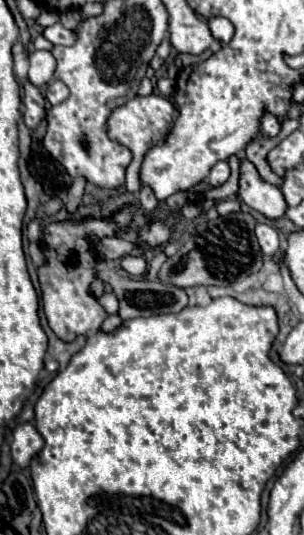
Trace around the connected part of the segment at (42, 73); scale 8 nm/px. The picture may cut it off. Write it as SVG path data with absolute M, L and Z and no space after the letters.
M35 50L29 54L31 66L29 66L29 82L33 86L45 86L56 69L56 60L47 50Z

